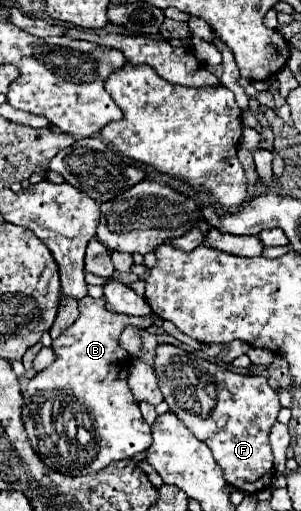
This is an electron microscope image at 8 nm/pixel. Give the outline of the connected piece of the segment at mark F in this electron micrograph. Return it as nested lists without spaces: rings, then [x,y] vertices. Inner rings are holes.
[[[158,345],[154,369],[170,411],[178,415],[196,439],[210,447],[226,481],[244,493],[266,489],[274,469],[268,435],[280,411],[278,391],[266,383],[266,377],[228,373],[226,387],[226,371],[220,365],[174,345]]]

